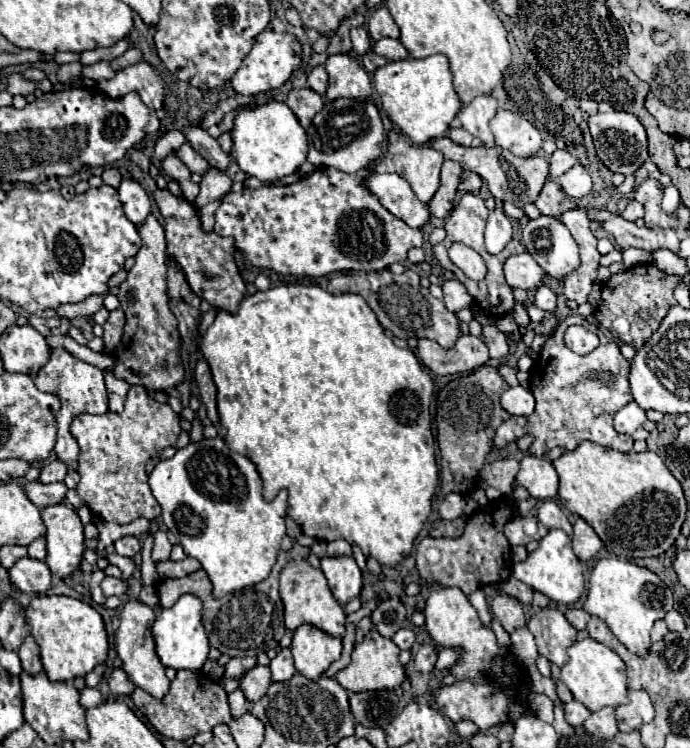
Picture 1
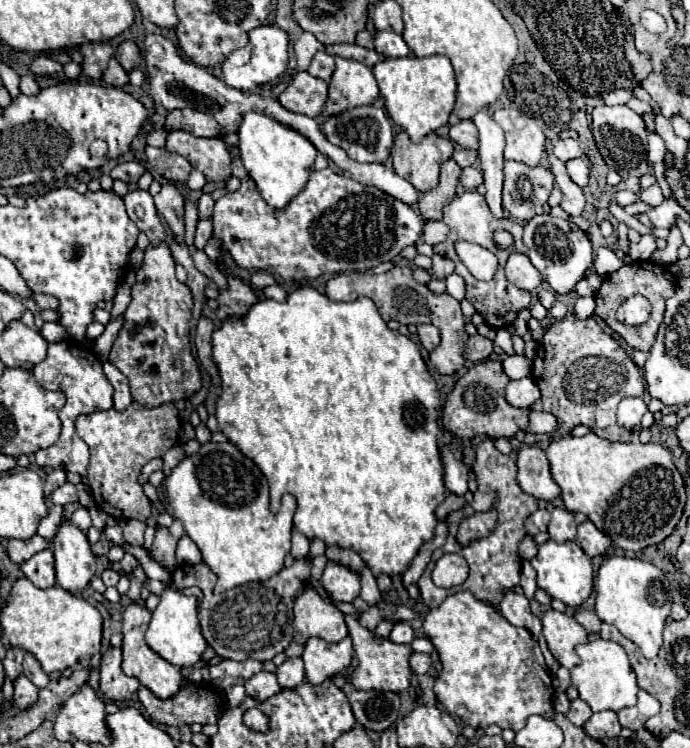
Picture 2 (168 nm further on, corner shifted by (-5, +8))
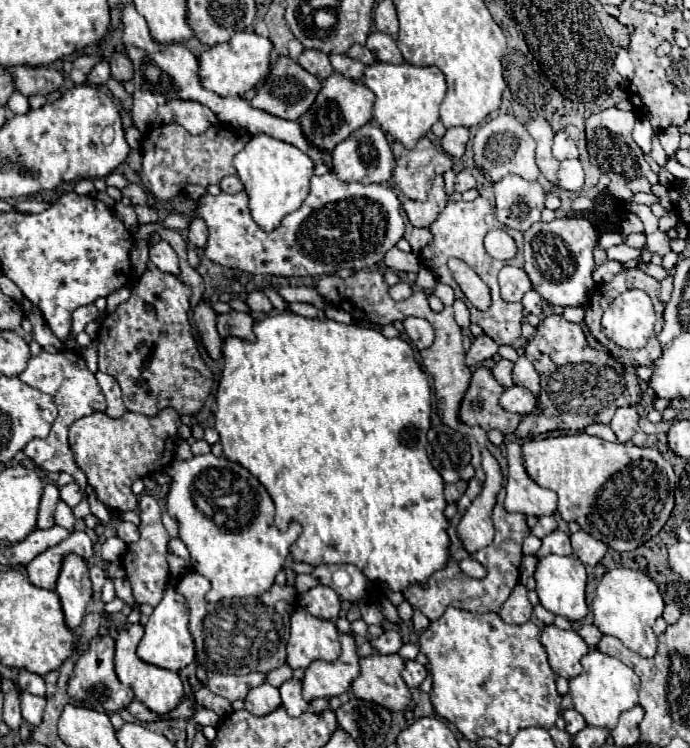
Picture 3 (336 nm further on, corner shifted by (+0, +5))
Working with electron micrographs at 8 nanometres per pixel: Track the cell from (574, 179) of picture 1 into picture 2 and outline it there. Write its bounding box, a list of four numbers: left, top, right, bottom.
[567,158,589,186]

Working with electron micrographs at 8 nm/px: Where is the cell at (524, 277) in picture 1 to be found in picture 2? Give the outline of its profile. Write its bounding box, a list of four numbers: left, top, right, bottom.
[505,252,543,292]

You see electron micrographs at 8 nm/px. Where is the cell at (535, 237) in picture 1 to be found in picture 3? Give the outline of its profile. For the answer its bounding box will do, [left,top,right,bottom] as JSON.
[524,217,598,307]

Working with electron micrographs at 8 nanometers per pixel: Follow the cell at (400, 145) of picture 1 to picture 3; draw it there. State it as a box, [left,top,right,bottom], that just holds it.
[394,137,452,201]

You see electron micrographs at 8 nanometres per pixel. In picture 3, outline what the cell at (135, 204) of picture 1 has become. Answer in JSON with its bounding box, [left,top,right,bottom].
[150,241,180,277]

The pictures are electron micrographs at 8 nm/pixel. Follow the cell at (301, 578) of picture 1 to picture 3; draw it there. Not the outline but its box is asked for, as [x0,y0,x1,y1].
[286,607,340,669]

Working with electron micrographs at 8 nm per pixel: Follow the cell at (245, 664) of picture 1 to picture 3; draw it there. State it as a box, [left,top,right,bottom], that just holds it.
[208,673,266,701]

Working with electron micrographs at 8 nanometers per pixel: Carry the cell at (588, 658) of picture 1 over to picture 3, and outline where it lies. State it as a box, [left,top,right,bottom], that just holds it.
[570,649,638,729]

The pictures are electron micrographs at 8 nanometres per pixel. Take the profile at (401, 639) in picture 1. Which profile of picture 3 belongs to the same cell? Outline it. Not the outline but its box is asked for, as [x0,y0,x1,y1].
[370,629,402,655]

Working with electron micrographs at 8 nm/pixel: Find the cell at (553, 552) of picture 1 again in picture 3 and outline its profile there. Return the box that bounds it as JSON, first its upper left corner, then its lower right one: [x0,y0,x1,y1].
[536,555,588,621]

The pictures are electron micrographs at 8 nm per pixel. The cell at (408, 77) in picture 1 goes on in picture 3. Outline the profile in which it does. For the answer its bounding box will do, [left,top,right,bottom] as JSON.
[364,63,446,147]

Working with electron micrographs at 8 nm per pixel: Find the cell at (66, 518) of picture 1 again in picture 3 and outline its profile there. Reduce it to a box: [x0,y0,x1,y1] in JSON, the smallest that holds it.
[56,555,92,631]

